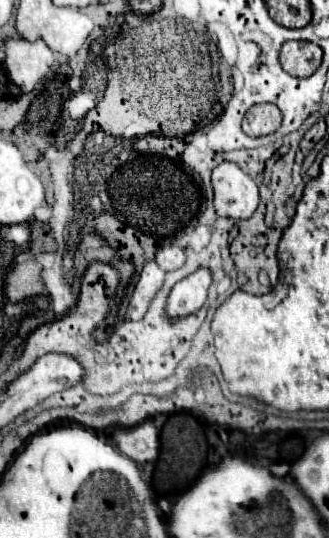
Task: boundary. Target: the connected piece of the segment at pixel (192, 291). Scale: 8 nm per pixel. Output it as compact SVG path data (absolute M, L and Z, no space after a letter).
M199 267L193 275L181 279L167 301L167 315L189 315L201 309L207 299L207 289L211 285L211 271L207 267Z

